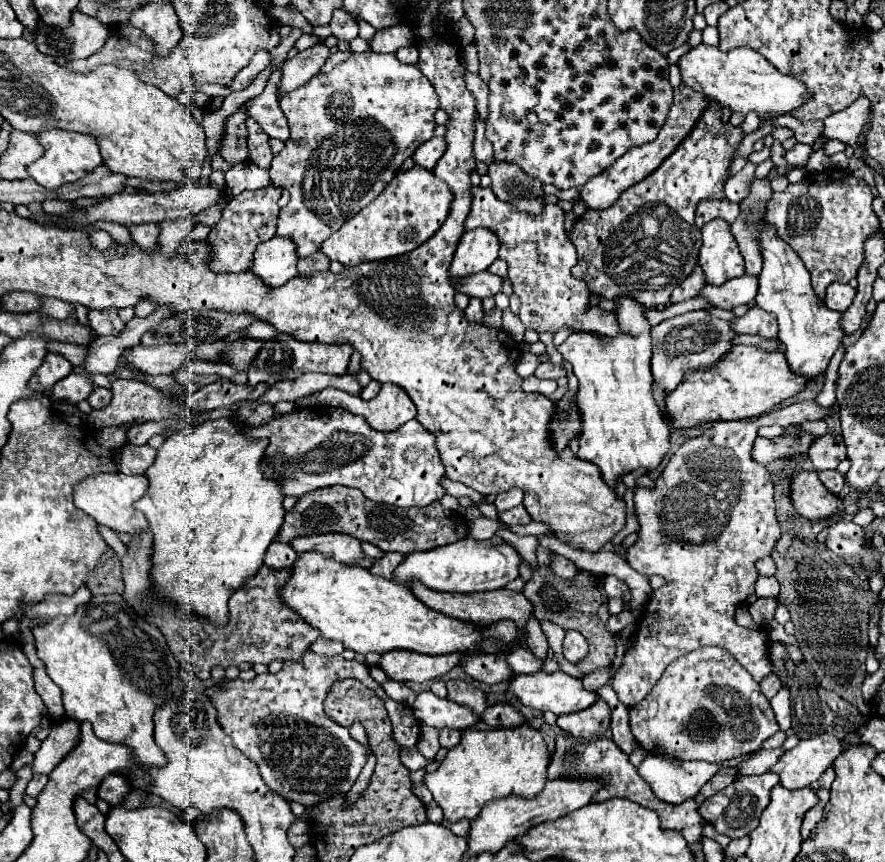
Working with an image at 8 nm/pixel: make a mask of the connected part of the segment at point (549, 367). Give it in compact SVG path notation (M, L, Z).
M542 362L538 368L536 368L536 372L534 372L534 376L538 376L538 378L560 378L560 376L566 376L566 370L562 368L562 366L554 366L552 362Z

